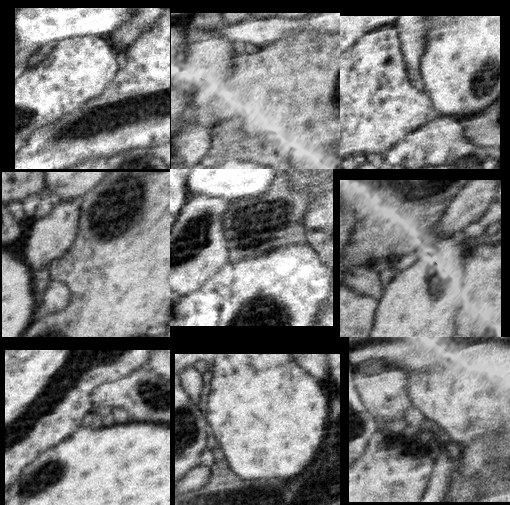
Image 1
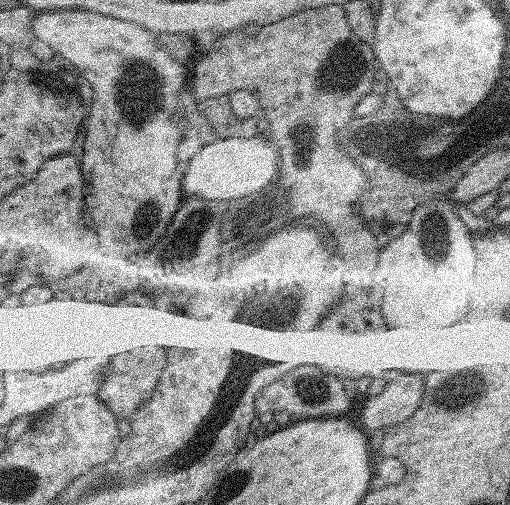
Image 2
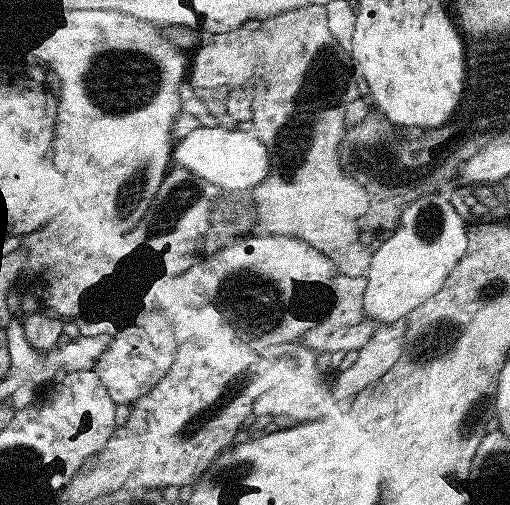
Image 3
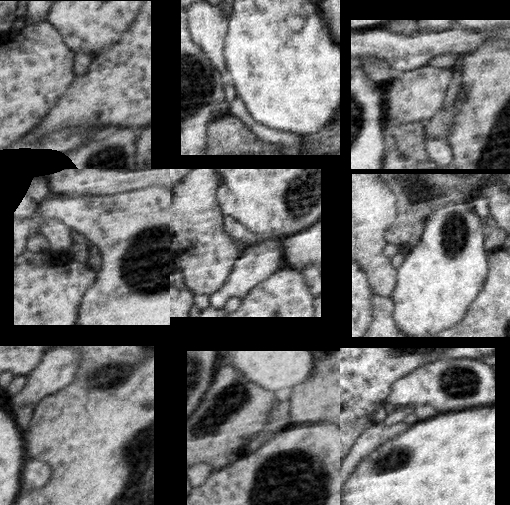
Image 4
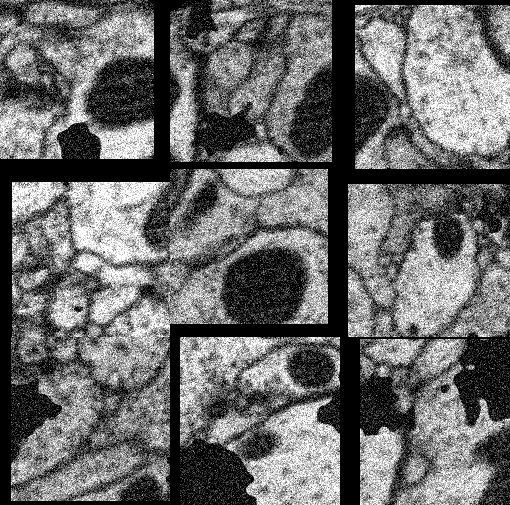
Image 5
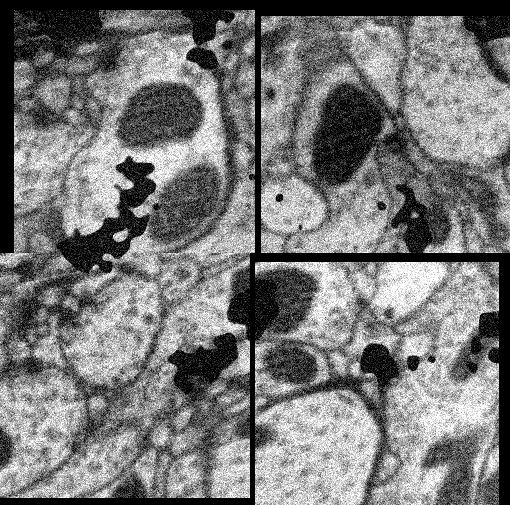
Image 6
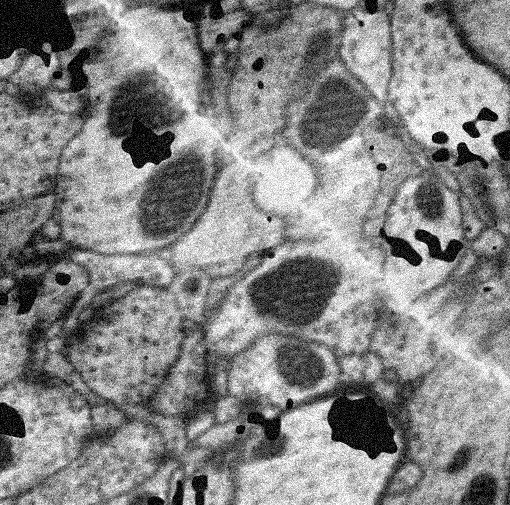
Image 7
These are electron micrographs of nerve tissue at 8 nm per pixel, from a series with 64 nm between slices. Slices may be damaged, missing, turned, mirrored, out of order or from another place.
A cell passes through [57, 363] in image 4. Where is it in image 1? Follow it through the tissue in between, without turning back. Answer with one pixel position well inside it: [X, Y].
[49, 238]

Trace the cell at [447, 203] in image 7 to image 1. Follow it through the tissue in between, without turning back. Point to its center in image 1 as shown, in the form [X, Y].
[419, 309]

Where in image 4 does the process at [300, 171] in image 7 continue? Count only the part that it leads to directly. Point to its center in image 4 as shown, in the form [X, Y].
[278, 361]

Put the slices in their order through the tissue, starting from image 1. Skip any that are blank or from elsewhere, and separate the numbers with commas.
1, 2, 3, 4, 5, 6, 7

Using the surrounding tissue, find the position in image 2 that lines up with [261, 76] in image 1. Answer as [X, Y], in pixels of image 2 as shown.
[260, 52]

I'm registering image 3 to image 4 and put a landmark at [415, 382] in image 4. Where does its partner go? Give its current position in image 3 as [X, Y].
[276, 393]

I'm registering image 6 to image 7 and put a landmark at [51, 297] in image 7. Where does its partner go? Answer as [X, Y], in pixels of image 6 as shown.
[36, 283]

